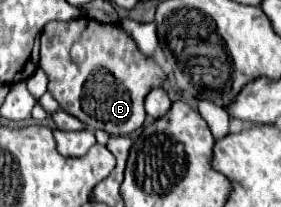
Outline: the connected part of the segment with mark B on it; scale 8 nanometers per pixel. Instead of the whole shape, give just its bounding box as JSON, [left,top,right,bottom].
[40,17,166,135]

